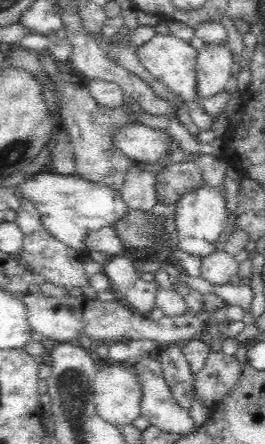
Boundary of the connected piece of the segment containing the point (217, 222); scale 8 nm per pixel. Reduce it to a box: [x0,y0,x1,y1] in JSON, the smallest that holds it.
[173,179,227,259]

